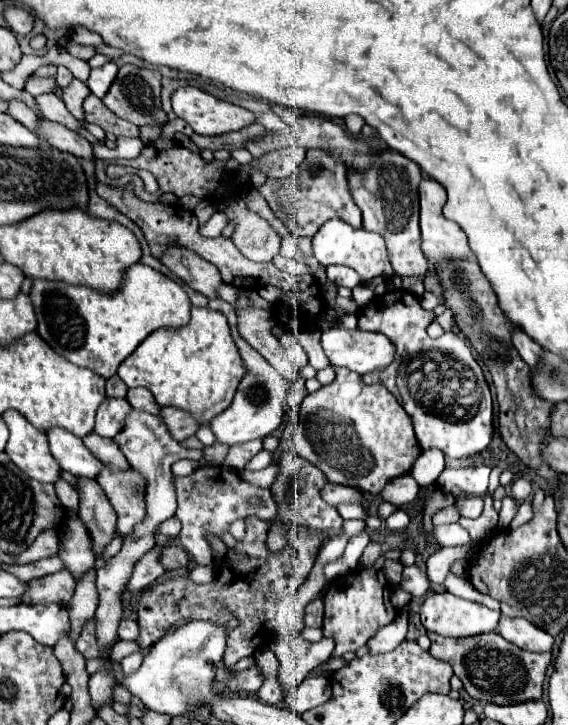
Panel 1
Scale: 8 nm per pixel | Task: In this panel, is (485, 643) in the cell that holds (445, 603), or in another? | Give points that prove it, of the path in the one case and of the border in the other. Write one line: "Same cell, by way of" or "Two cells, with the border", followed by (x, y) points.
Two cells, with the border (426, 631), (433, 631), (437, 634), (440, 634), (441, 636), (451, 638), (471, 637), (476, 636), (477, 634), (486, 634), (489, 632), (497, 631)

